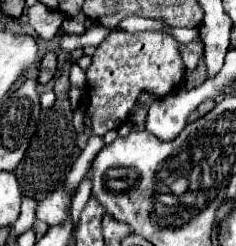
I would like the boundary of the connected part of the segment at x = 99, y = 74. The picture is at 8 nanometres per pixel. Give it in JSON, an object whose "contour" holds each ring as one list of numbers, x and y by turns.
{"contour":[[113,32,93,54,93,64,87,68,87,114,83,132,77,134,77,144,83,150,91,136,105,136,109,130,127,122,131,108,141,92,163,98,183,82,185,64,179,54,179,44,163,32]]}

